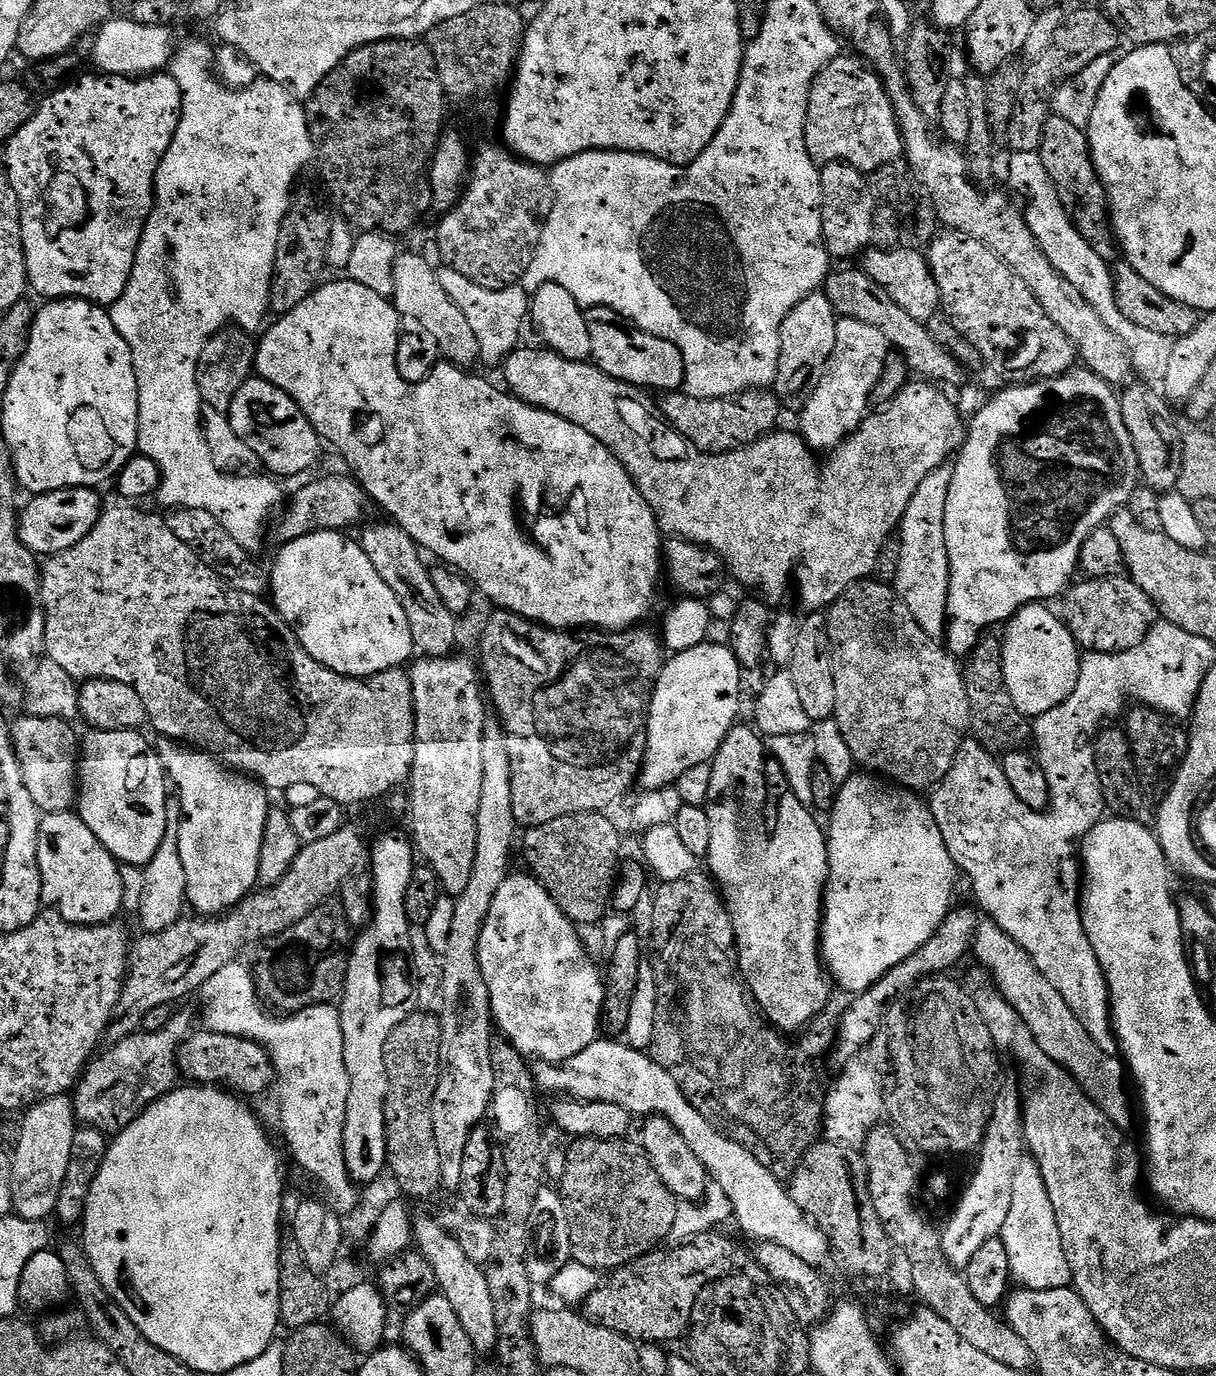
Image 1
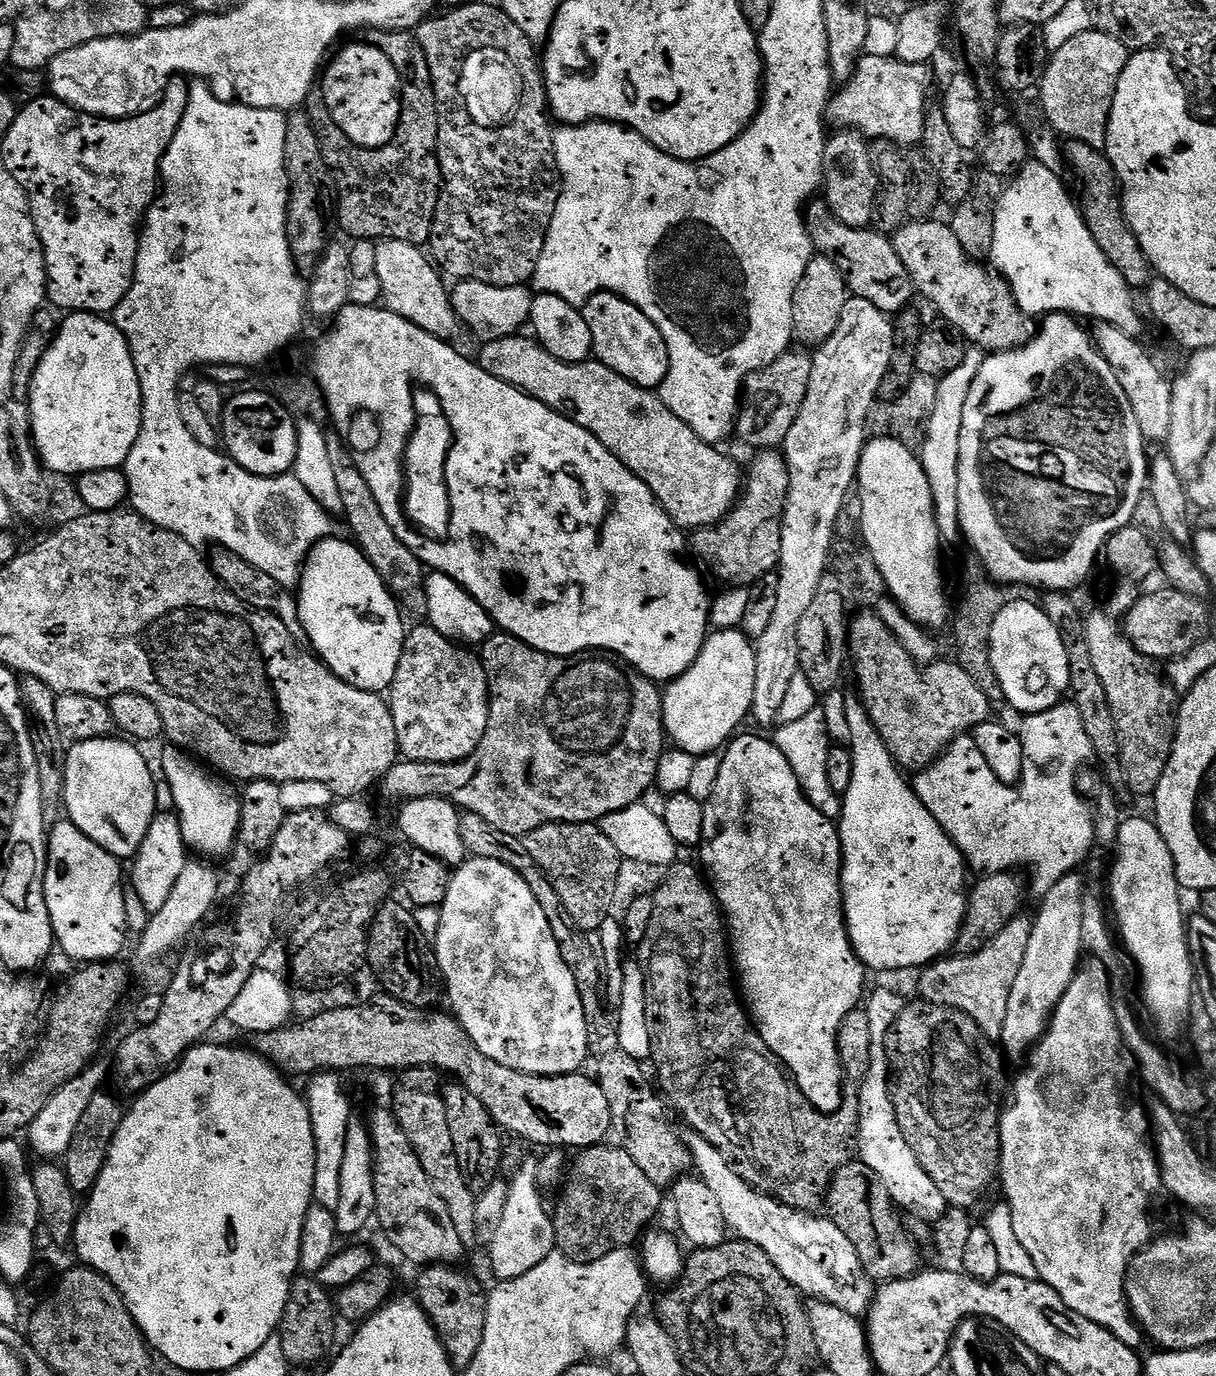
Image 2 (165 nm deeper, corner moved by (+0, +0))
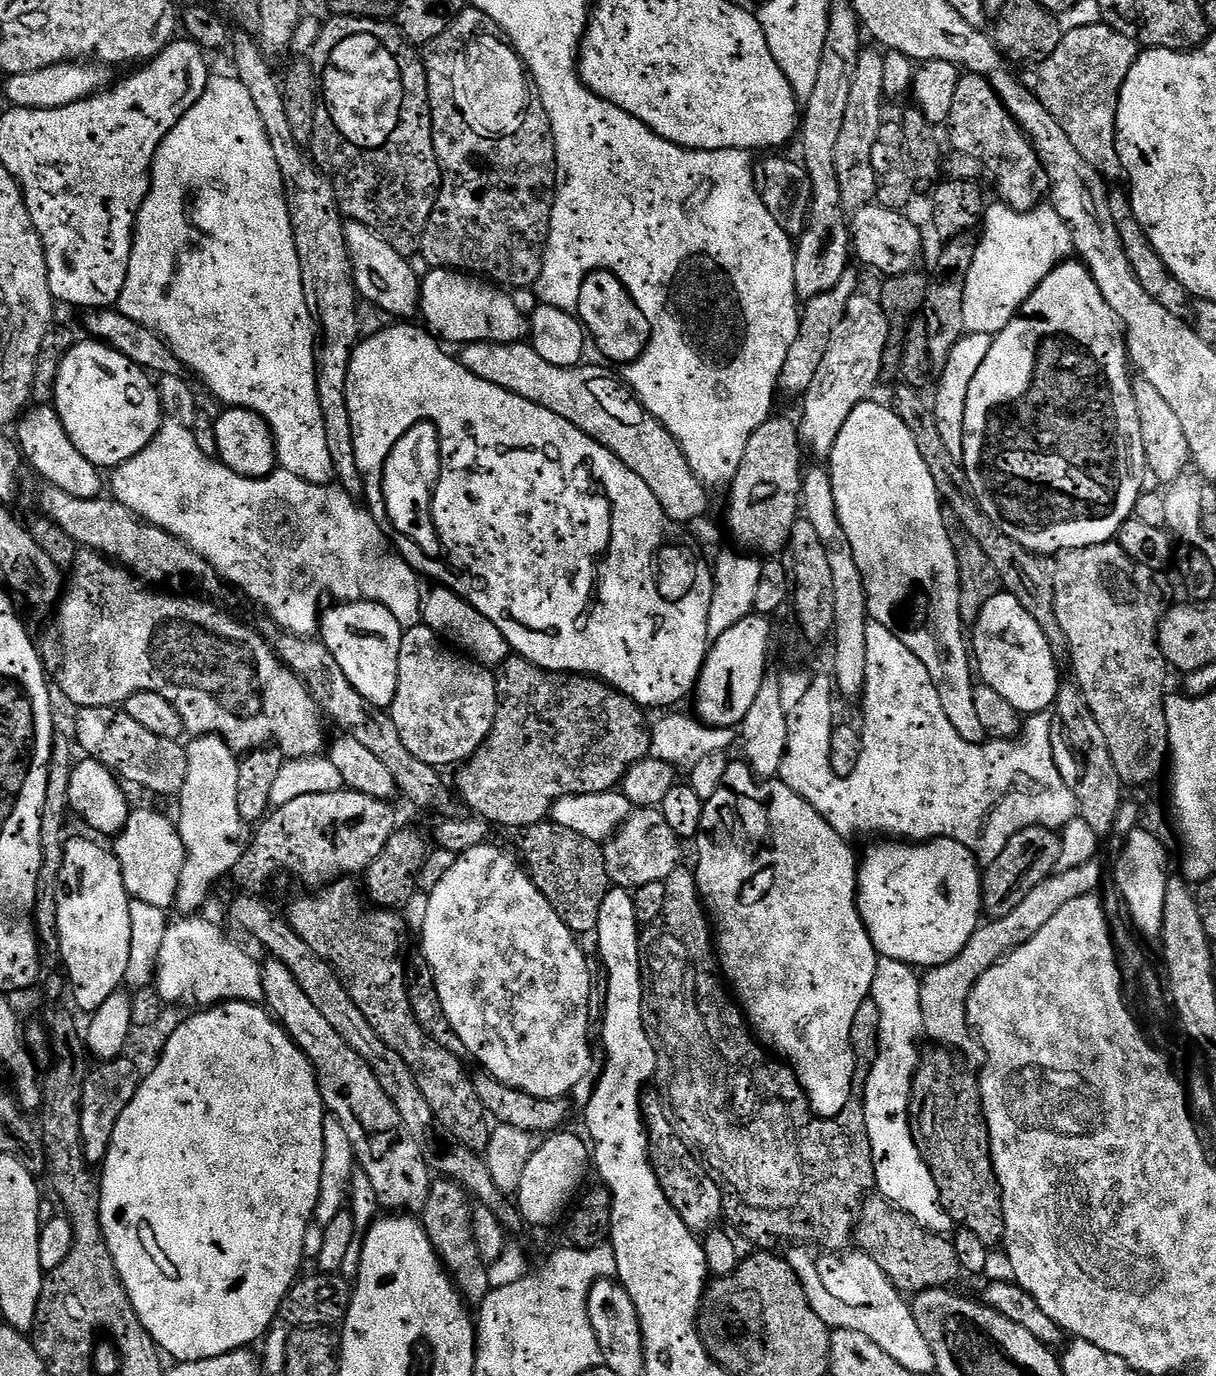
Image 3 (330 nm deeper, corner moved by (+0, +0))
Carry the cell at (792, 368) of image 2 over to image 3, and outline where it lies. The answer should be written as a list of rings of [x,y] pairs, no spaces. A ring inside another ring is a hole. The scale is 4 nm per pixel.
[[[849,270],[846,274],[842,274],[838,286],[806,301],[800,314],[798,338],[794,338],[794,346],[790,346],[790,354],[786,354],[786,362],[782,362],[782,375],[778,385],[781,393],[789,392],[790,395],[800,398],[808,391],[810,382],[814,382],[814,374],[818,374],[818,366],[822,366],[822,358],[826,358],[830,338],[838,322],[842,322],[846,314],[846,306],[850,306],[850,298],[854,298],[860,291],[859,278],[855,276],[855,271]]]

